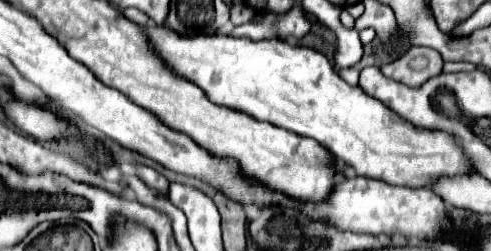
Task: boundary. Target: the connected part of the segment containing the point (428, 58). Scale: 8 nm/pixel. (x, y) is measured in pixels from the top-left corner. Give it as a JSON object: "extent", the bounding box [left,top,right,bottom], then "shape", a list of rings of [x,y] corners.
{"extent":[381,46,443,88],"shape":[[[411,46],[401,58],[383,64],[381,72],[395,82],[407,84],[409,88],[419,88],[429,78],[439,76],[443,72],[443,58],[439,52],[431,48]]]}

